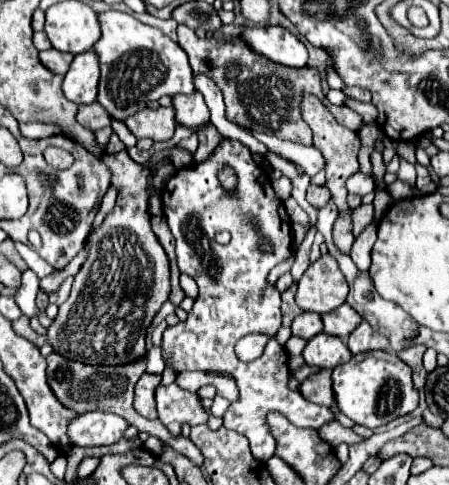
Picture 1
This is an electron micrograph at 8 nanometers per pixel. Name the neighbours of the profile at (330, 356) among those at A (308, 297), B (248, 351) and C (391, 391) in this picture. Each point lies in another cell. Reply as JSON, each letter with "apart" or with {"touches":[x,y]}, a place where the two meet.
{"A":"apart","B":"apart","C":{"touches":[342,363]}}

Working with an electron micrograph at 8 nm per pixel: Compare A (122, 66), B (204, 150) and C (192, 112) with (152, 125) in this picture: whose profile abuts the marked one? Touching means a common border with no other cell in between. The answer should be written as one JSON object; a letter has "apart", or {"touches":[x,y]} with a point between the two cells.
{"A":{"touches":[134,113]},"B":"apart","C":{"touches":[174,115]}}

